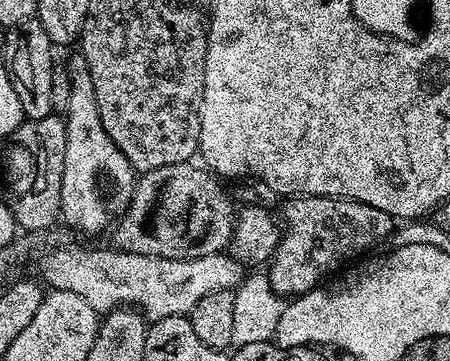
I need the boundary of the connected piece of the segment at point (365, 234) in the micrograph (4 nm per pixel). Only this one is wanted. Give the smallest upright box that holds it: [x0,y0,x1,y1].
[265,196,393,300]

